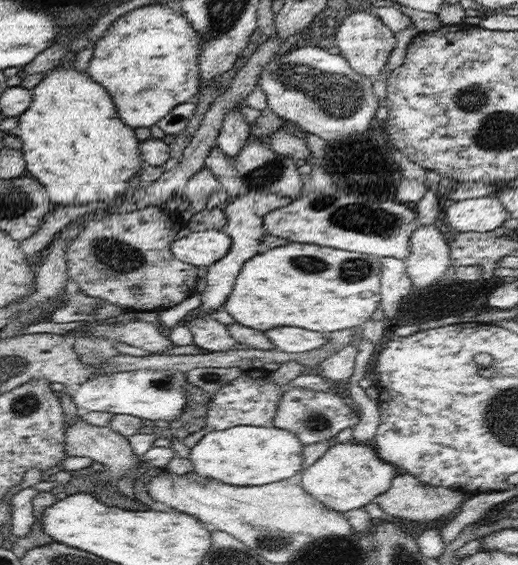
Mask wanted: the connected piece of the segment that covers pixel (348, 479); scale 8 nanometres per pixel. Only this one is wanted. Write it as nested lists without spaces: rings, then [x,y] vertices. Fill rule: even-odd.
[[[352,440],[340,444],[334,442],[322,458],[300,472],[299,479],[301,486],[314,499],[331,509],[345,512],[373,502],[392,485],[394,475],[396,467],[379,457],[372,442],[366,444]]]

